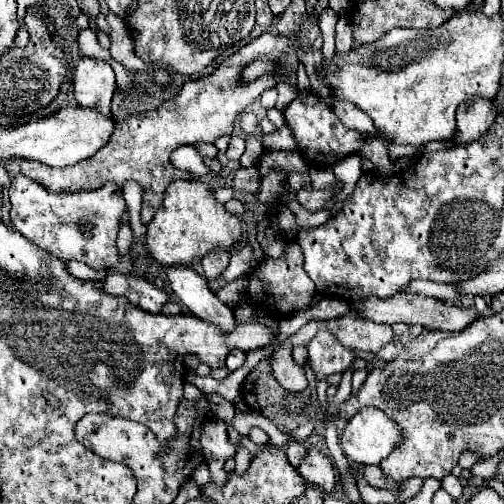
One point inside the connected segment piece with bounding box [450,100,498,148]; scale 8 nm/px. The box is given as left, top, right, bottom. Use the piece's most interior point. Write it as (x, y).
(473, 121)

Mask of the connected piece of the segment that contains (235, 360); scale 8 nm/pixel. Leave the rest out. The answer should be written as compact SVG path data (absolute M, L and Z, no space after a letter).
M240 348L230 350L228 356L226 356L226 366L228 366L228 370L232 370L232 372L238 370L238 368L242 368L244 362L246 362L246 352L240 350Z

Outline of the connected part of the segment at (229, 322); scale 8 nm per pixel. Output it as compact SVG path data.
M176 266L166 268L166 276L170 280L172 292L192 310L194 316L218 326L224 334L230 334L236 328L238 322L234 318L234 310L208 290L206 278L202 278L196 270L188 266Z

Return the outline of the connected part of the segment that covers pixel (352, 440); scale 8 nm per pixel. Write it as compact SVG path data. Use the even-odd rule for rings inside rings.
M362 408L344 426L340 446L354 464L380 464L398 444L400 432L378 408Z

